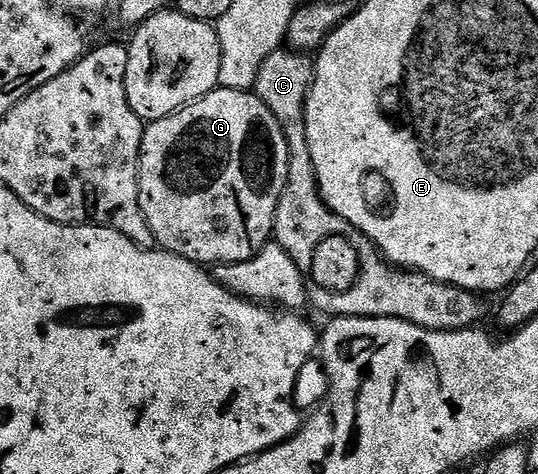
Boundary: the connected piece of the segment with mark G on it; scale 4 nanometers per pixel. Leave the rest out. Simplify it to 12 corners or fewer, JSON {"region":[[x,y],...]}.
{"region":[[217,87],[144,129],[142,214],[201,266],[273,239],[286,134]]}

